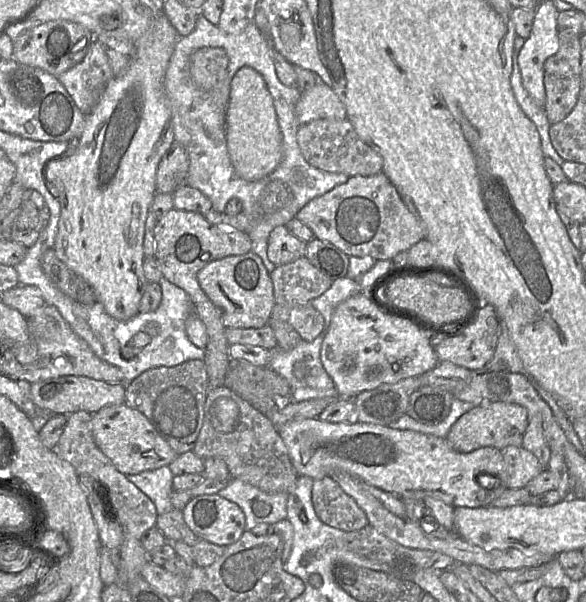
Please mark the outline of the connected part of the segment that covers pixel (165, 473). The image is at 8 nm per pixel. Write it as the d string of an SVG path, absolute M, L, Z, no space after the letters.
M169 466L125 476L153 501L158 515L173 509L171 494L174 474Z

